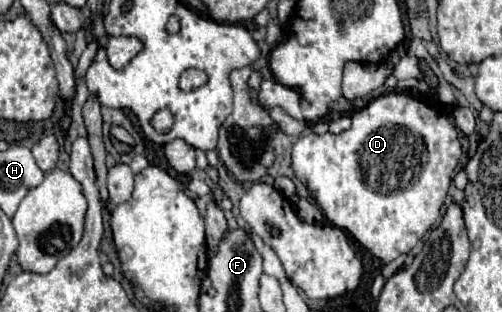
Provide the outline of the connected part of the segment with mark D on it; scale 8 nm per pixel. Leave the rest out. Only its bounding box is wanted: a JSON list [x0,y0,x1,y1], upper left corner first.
[291,92,463,264]

